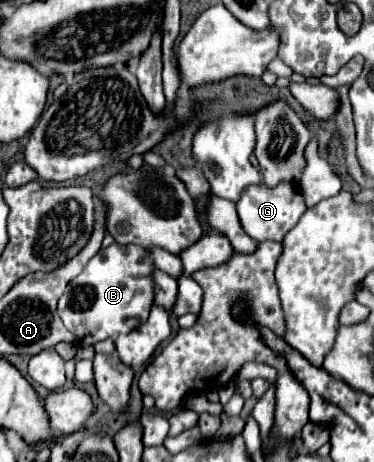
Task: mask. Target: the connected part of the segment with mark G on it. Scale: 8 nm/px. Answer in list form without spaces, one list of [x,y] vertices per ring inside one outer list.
[[[263,183],[257,187],[249,187],[237,203],[237,215],[243,231],[257,241],[281,241],[289,227],[293,227],[301,219],[305,209],[307,205],[303,195],[291,183],[281,183],[273,191],[263,187]]]

